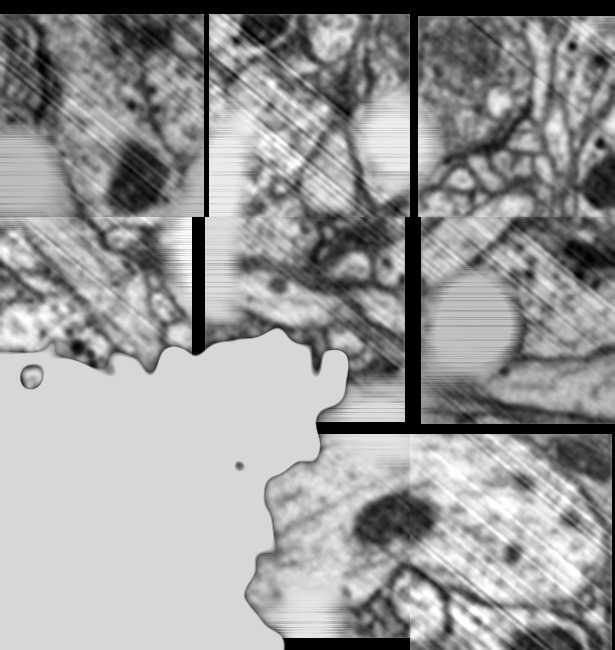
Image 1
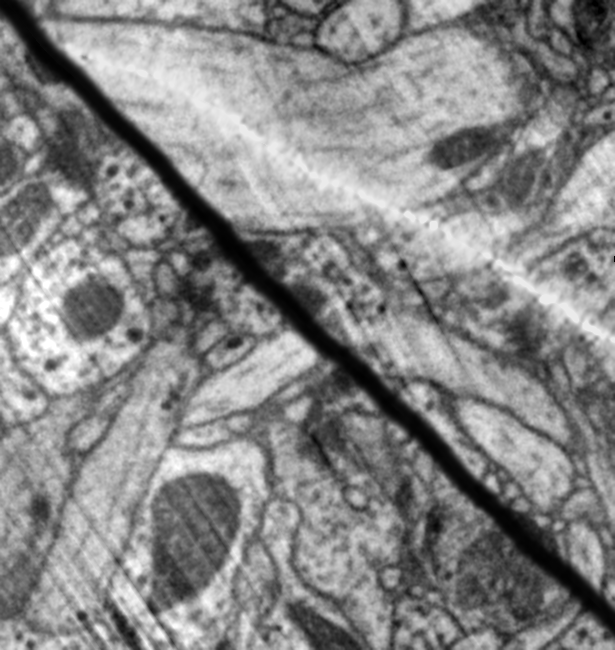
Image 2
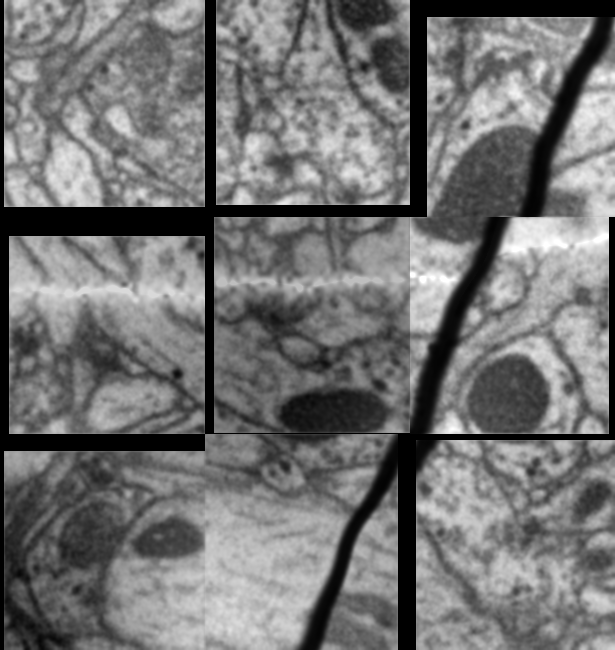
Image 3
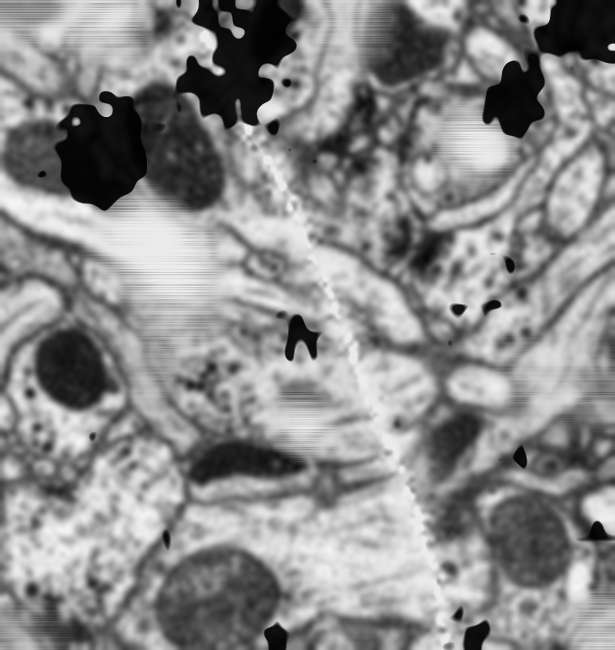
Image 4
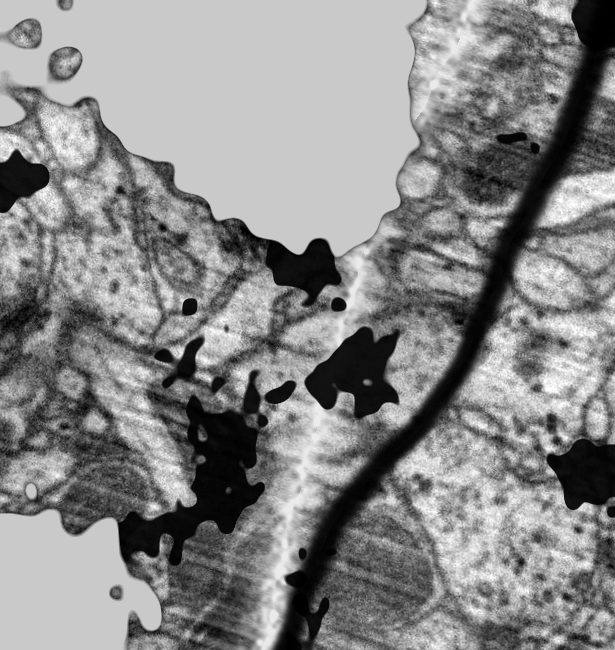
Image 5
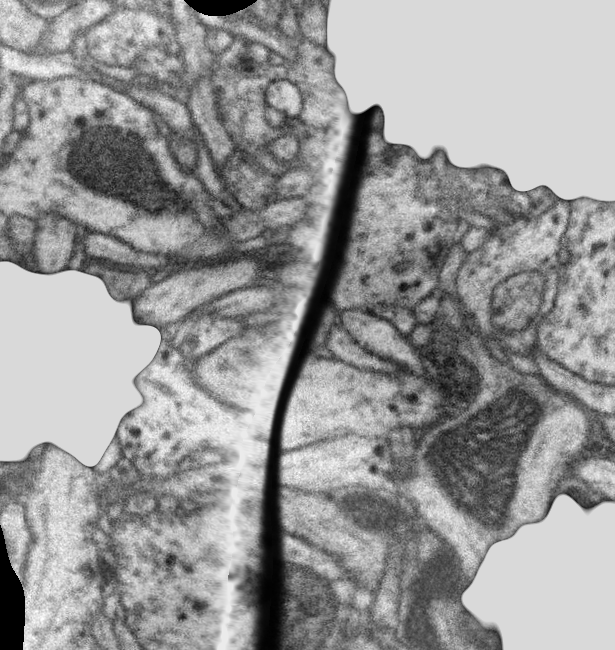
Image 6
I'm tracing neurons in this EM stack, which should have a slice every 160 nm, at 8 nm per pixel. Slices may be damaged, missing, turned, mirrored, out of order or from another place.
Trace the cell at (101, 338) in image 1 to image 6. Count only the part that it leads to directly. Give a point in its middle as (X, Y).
(157, 413)

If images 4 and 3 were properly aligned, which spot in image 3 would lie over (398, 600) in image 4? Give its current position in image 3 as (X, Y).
(219, 615)

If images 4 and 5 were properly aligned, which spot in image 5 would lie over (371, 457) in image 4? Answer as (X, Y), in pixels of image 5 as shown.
(271, 464)

